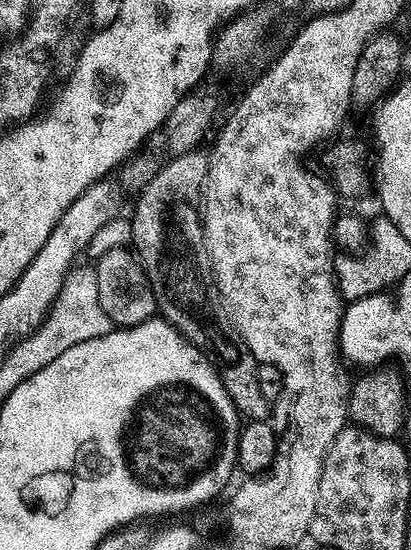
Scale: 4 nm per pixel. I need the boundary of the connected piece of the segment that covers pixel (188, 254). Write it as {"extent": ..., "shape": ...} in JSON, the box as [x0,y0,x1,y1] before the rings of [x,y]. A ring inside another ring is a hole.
{"extent":[130,151,273,421],"shape":[[[192,151],[171,158],[171,162],[153,175],[151,182],[138,194],[135,214],[130,214],[131,241],[134,252],[143,262],[143,270],[147,272],[147,281],[155,296],[158,312],[170,321],[187,340],[202,347],[217,362],[219,376],[223,379],[223,386],[239,408],[240,414],[247,421],[266,421],[272,416],[273,405],[261,391],[258,381],[258,367],[260,362],[255,360],[246,343],[239,338],[234,328],[229,327],[229,317],[221,304],[221,298],[215,287],[215,279],[211,275],[211,260],[207,257],[207,244],[203,242],[203,222],[198,208],[191,204],[200,200],[203,192],[203,180],[207,174],[206,152]]]}

